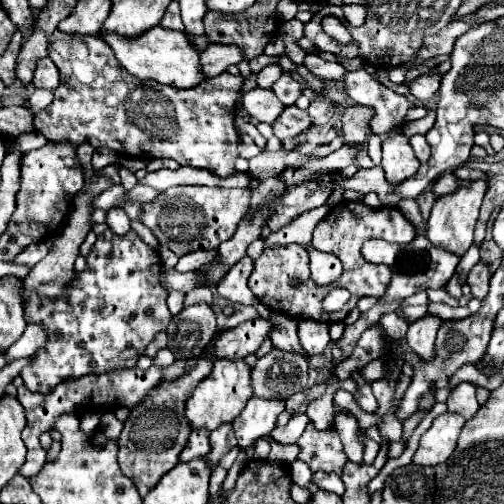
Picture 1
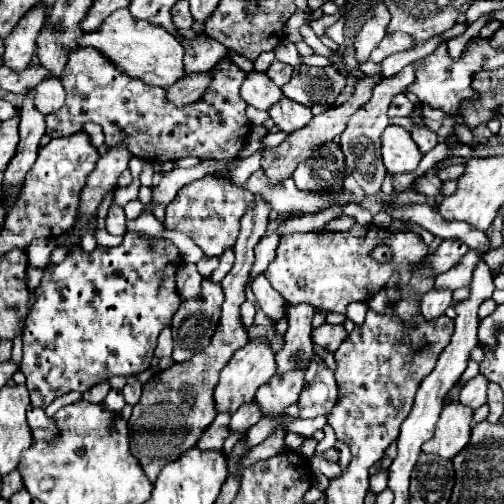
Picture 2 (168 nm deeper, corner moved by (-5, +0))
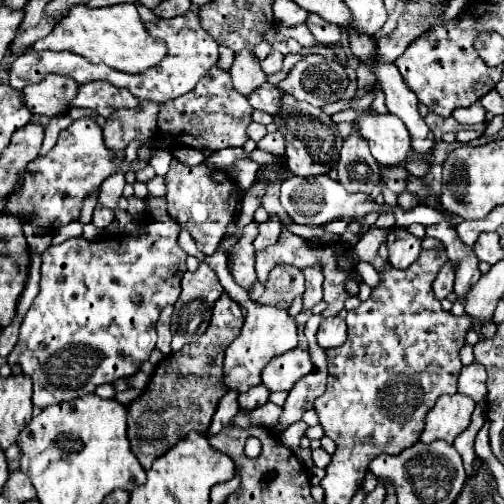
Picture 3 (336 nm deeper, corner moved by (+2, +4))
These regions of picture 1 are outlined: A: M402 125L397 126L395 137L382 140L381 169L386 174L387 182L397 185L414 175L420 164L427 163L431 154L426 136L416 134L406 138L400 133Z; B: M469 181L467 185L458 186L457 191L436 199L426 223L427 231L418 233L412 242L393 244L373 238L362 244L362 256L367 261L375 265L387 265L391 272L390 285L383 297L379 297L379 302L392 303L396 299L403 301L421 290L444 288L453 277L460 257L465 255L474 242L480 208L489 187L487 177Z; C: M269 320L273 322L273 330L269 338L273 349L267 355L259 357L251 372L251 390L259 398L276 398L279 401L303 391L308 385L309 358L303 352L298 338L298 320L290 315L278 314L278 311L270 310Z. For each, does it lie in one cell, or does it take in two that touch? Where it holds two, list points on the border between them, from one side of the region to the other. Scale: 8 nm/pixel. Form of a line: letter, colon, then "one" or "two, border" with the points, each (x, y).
A: two, border (409, 138), (409, 145), (421, 163)
B: two, border (424, 232), (425, 236), (433, 244), (450, 250), (459, 258)
C: two, border (274, 347), (288, 350), (302, 352)

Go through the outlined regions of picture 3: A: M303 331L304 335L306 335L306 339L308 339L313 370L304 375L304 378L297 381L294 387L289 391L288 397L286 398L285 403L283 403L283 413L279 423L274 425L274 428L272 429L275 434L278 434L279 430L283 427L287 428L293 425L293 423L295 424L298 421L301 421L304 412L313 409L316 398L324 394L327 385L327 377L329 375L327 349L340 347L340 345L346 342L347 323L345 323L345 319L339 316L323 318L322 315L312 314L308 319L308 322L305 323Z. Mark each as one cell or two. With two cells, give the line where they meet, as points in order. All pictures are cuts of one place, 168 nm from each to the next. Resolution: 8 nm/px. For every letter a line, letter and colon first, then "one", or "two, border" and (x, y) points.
A: two, border (322, 317), (317, 328), (316, 340), (326, 349)

